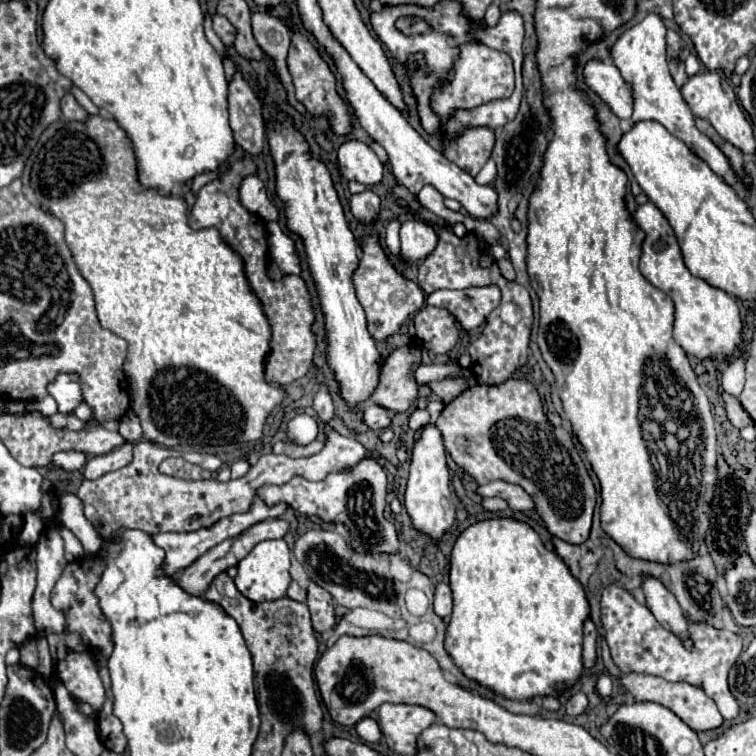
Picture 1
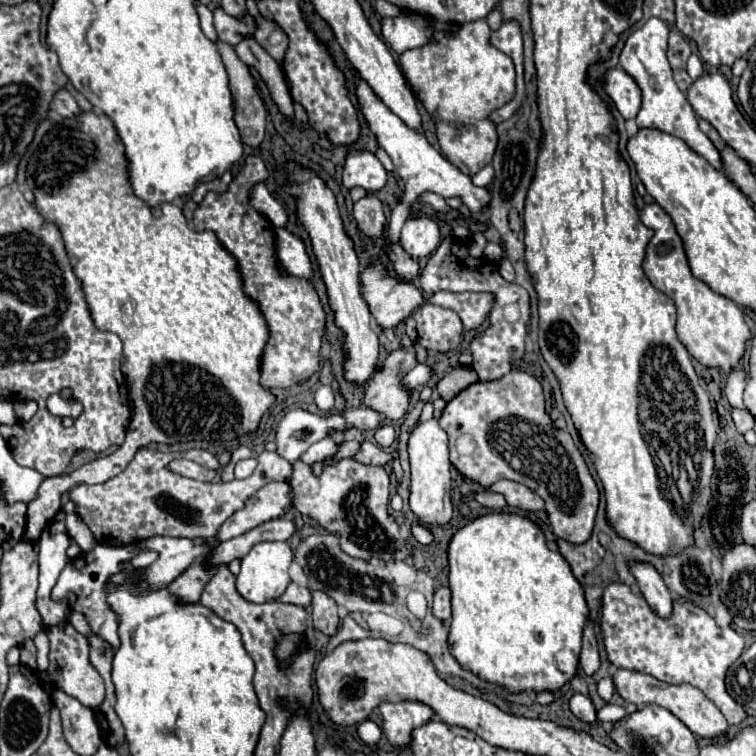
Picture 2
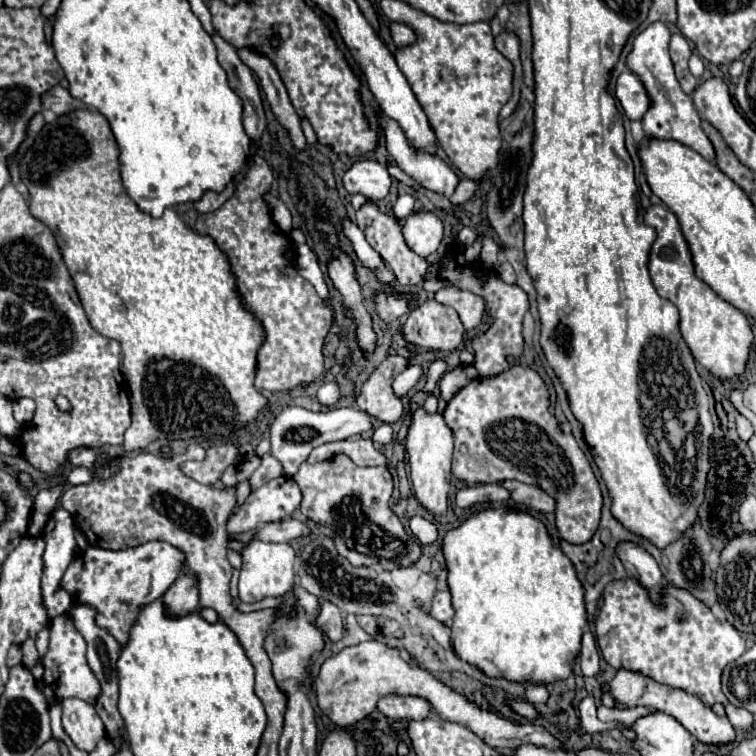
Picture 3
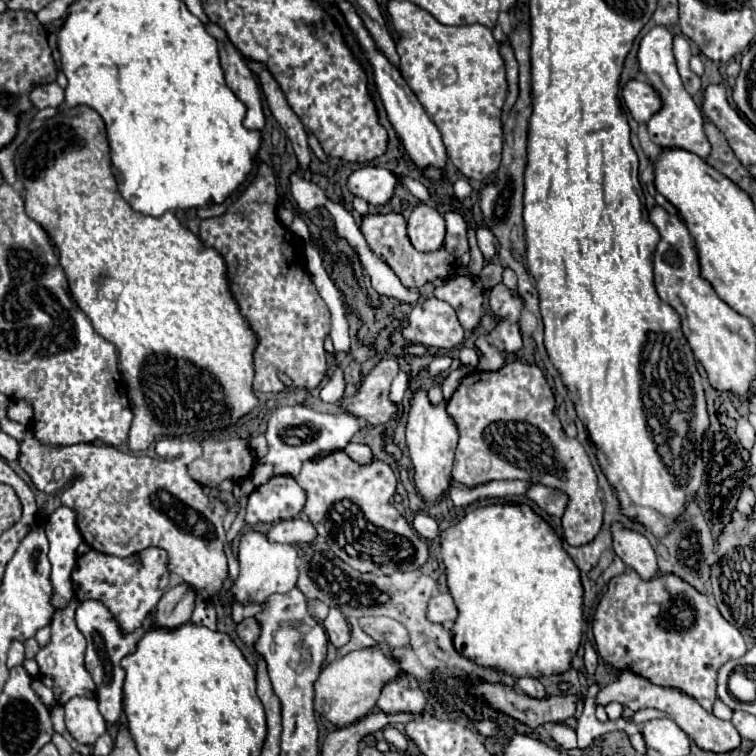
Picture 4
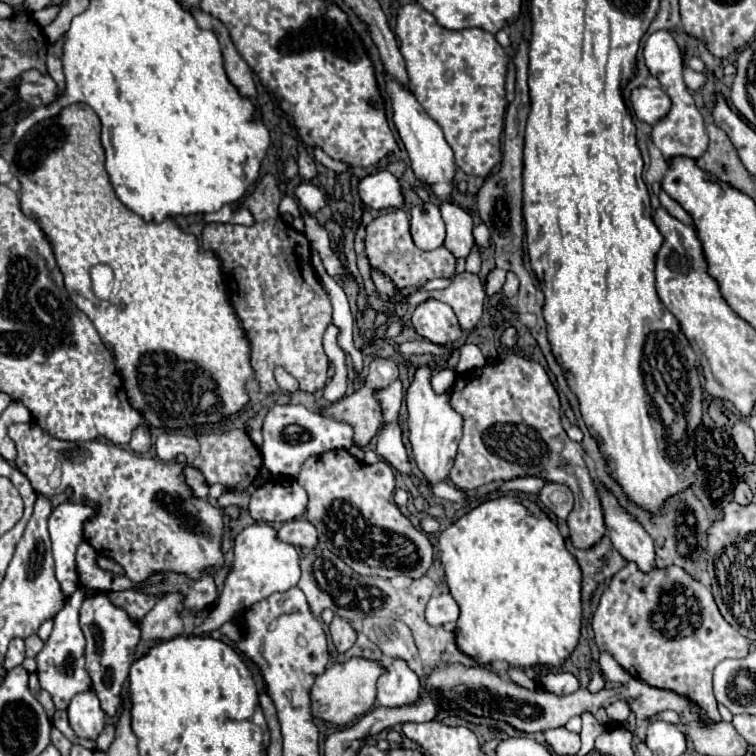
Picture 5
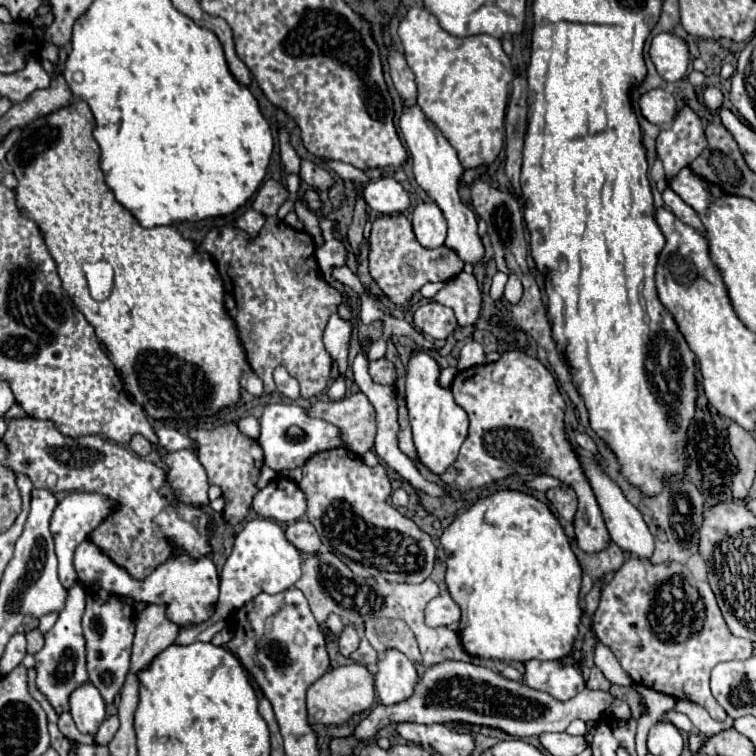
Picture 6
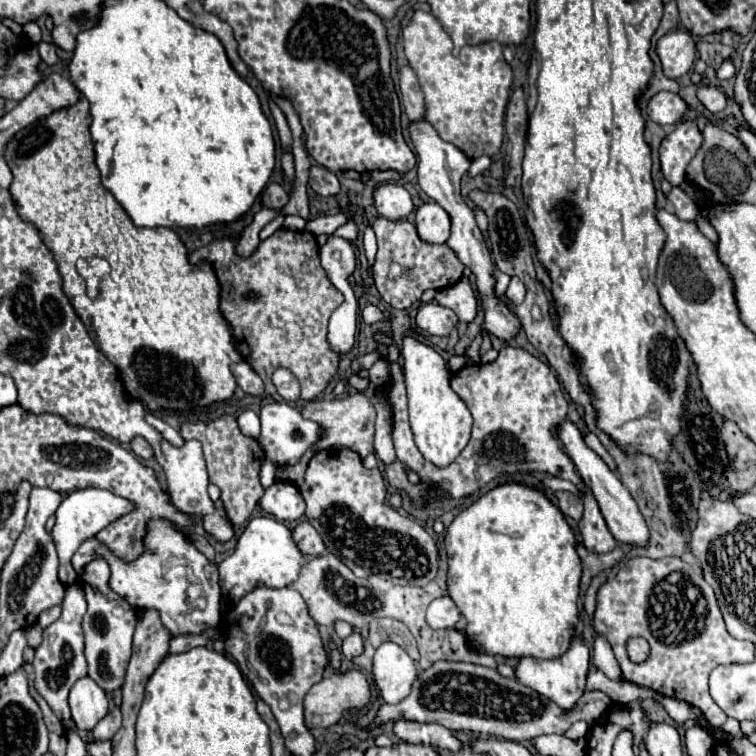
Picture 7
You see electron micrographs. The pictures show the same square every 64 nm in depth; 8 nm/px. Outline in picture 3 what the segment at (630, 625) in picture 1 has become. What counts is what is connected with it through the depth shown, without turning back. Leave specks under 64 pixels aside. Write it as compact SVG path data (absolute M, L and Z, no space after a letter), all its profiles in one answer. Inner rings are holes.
M632 578L612 580L604 588L604 594L602 594L602 606L600 606L600 614L596 618L596 640L602 650L604 660L610 666L614 666L616 670L626 668L626 670L642 672L660 684L698 694L704 700L704 704L708 704L708 706L720 702L720 704L724 704L728 720L734 728L748 730L754 724L752 714L744 708L732 705L724 696L722 684L720 684L722 670L744 654L746 642L732 624L720 624L714 618L714 614L708 610L708 606L700 604L700 600L696 600L694 596L688 596L688 592L680 592L680 588L664 586L664 608L658 608L652 604L648 592L640 584L636 584L636 580L632 580Z

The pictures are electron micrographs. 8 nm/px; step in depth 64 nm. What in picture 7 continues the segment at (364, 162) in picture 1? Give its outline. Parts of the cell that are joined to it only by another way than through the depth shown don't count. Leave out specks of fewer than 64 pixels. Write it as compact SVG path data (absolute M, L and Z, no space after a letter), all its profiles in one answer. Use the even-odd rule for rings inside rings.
M396 182L378 184L372 192L372 198L378 214L388 220L404 220L414 210L410 192Z

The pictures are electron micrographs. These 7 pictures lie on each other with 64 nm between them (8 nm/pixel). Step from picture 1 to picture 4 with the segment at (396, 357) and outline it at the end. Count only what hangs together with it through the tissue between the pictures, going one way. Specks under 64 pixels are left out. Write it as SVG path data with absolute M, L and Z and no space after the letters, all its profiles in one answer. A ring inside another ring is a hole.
M382 358L372 370L370 374L364 378L364 382L360 384L358 392L352 396L352 398L346 398L342 402L342 408L352 412L354 416L360 416L364 418L368 424L386 424L390 422L392 418L398 416L398 404L390 402L388 394L390 394L390 382L394 380L394 376L400 372L400 364L396 358Z

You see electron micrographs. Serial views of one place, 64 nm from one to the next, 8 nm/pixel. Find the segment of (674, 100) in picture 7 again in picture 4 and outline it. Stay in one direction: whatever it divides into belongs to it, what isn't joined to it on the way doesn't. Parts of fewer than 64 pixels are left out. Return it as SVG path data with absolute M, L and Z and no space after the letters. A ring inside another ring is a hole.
M636 78L628 80L622 86L620 94L628 112L636 122L648 122L648 116L660 110L660 96L656 96L656 90L642 80Z

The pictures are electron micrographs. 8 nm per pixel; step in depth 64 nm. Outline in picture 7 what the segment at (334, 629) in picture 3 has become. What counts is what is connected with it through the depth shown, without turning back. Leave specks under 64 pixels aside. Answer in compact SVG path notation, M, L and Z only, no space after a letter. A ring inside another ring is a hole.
M354 630L348 638L344 638L342 642L342 654L344 658L352 660L352 656L358 656L362 652L362 636Z

